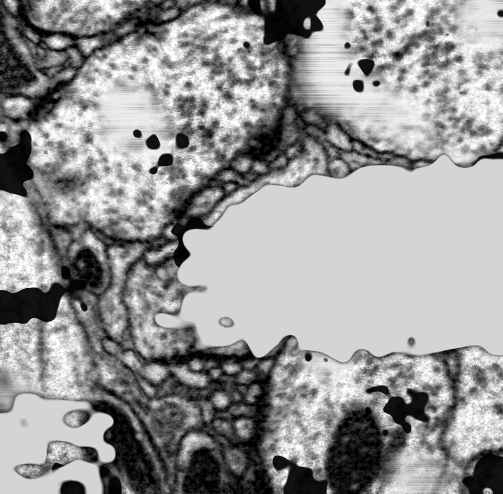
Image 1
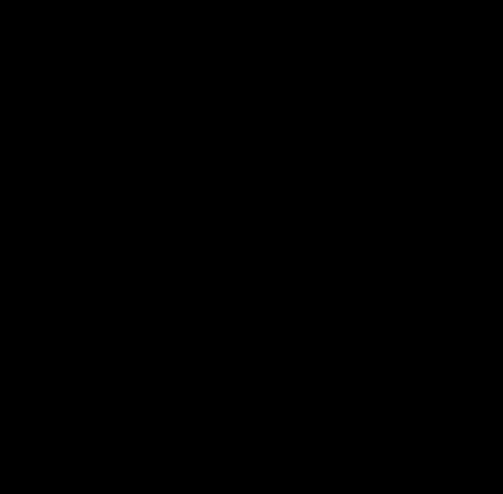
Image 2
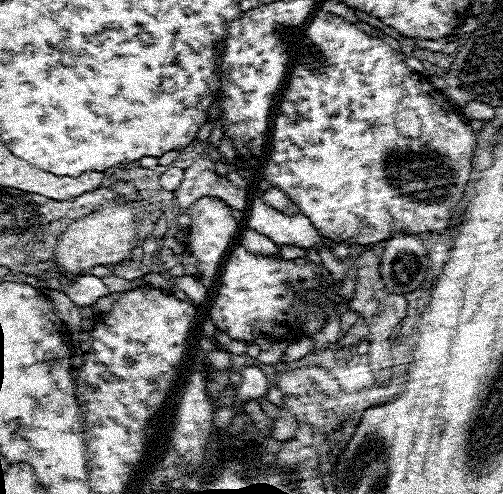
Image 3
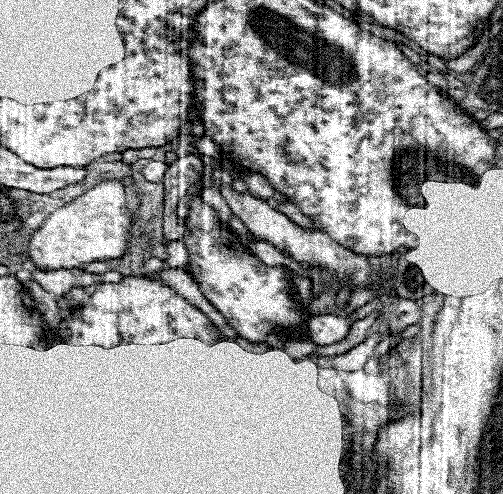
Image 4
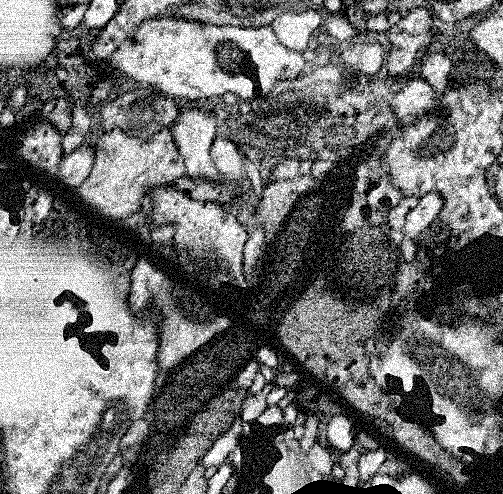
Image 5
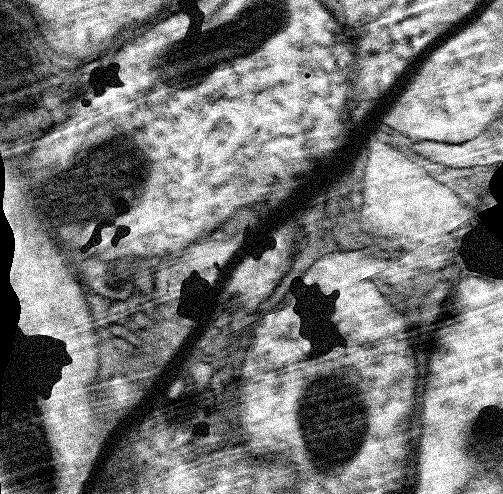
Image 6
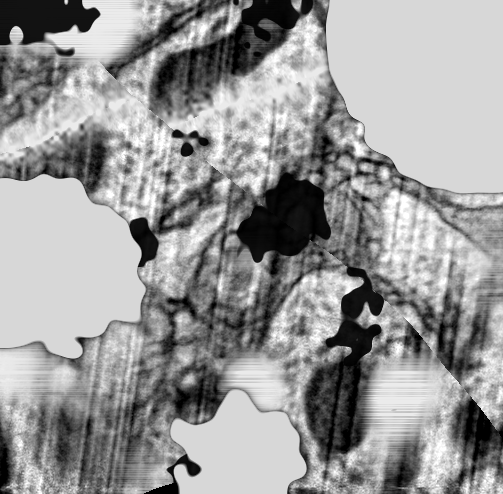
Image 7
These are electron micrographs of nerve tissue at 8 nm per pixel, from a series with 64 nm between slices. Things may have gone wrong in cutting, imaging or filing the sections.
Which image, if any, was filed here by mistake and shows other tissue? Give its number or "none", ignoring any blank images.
5

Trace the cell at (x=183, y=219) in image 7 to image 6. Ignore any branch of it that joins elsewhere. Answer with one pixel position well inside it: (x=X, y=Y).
(x=238, y=222)

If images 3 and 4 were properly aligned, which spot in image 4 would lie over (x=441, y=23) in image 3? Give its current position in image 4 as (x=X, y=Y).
(x=460, y=32)

